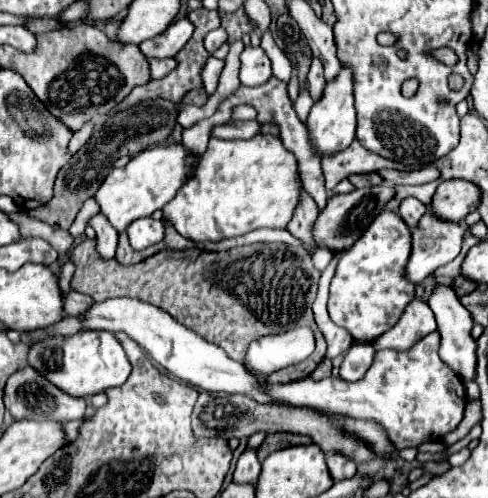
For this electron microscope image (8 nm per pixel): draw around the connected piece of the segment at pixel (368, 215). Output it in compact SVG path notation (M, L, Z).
M372 186L372 188L358 188L350 194L336 194L328 198L328 204L324 210L320 210L316 224L312 224L312 238L316 246L328 248L332 252L342 252L352 248L352 244L358 240L360 232L366 230L366 226L382 212L384 204L394 196L394 188L388 186Z

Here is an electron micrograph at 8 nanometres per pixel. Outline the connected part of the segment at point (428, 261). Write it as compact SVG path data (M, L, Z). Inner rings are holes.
M426 212L420 218L420 224L416 228L410 228L412 234L412 252L404 270L404 278L410 280L412 284L420 284L424 282L438 266L444 266L446 262L454 260L460 252L460 244L462 244L462 236L466 234L466 228L462 228L460 224L454 222L442 222L438 218L434 218L430 212Z

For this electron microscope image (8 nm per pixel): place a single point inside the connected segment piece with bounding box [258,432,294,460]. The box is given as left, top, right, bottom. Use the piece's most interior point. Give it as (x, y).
(276, 441)

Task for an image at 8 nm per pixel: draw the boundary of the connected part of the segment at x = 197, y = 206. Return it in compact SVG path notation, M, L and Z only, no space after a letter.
M256 134L250 140L220 140L210 138L208 150L202 154L196 176L180 188L178 196L168 202L162 212L172 220L176 232L192 242L222 242L236 238L256 228L286 228L300 196L298 164L290 150L280 144L278 136Z

